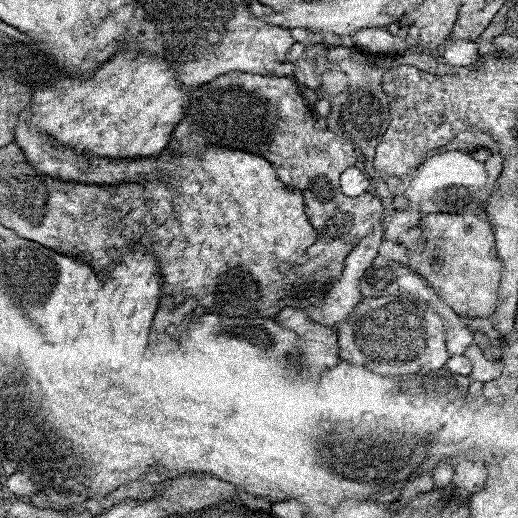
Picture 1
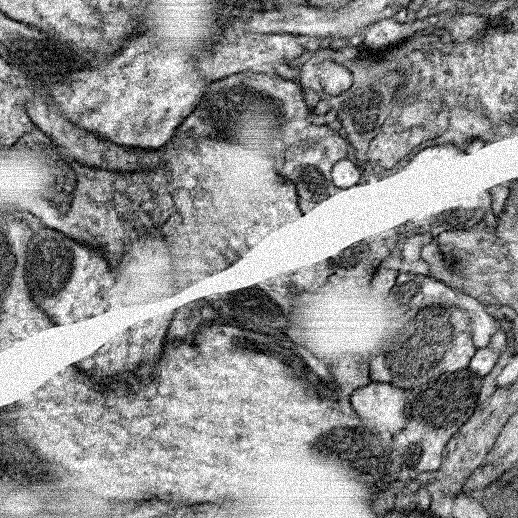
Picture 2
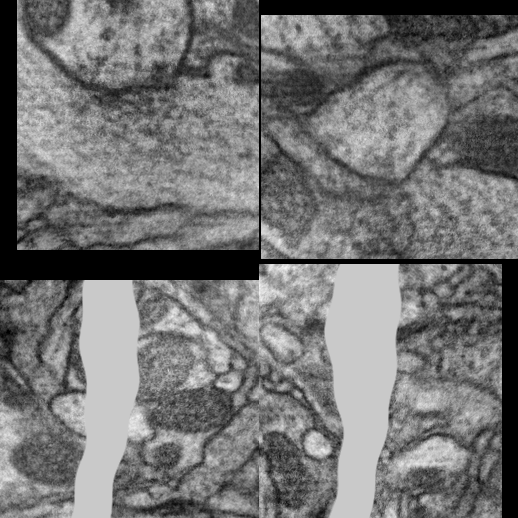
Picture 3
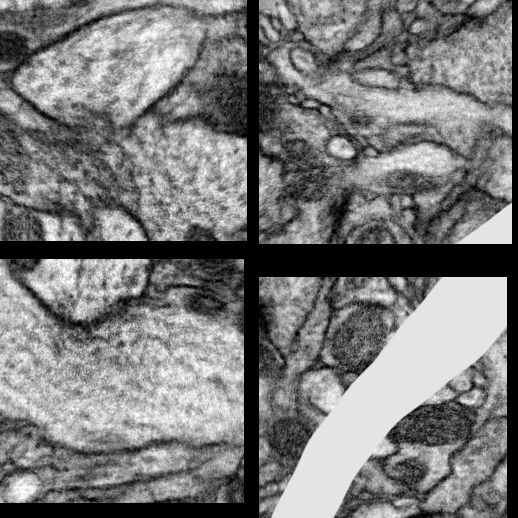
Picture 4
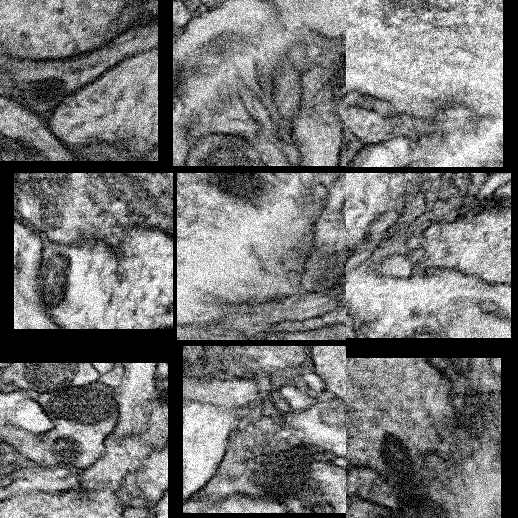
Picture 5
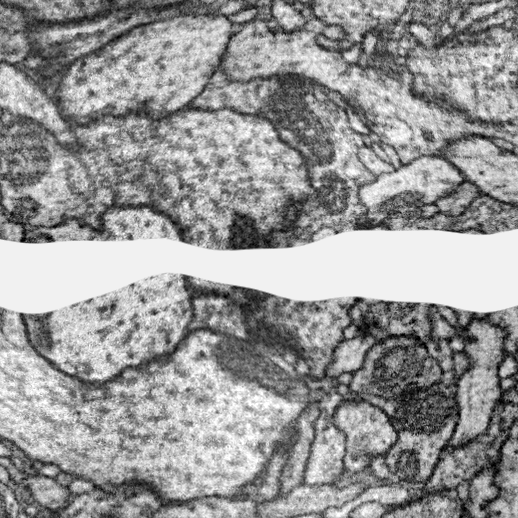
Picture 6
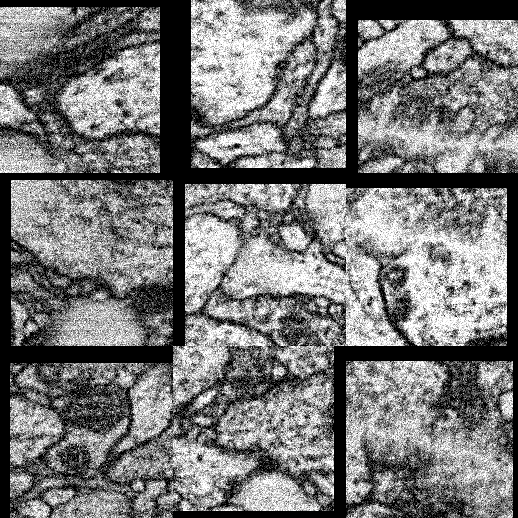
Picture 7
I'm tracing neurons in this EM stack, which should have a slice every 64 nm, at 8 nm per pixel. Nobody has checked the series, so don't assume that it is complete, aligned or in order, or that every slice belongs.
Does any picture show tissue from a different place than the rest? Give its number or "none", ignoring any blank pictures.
none

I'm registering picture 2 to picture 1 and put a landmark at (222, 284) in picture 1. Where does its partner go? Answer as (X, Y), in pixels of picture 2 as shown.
(239, 300)

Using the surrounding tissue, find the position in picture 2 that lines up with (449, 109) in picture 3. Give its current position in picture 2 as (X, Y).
(212, 77)

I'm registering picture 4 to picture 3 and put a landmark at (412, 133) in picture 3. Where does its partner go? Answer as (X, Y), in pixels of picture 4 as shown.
(137, 84)

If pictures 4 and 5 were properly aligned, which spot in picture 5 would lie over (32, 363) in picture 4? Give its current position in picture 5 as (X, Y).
(360, 38)

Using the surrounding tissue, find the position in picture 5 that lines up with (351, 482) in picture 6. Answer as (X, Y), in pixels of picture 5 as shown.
(0, 462)

